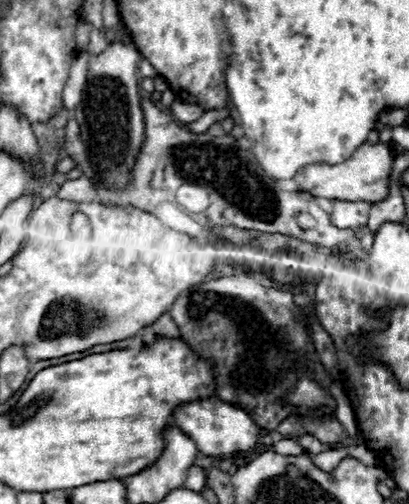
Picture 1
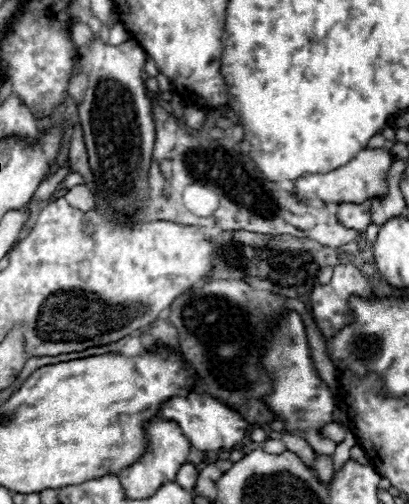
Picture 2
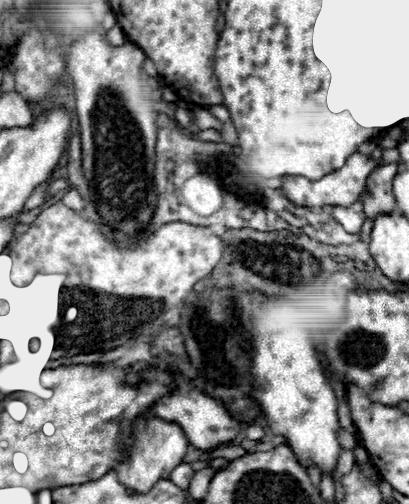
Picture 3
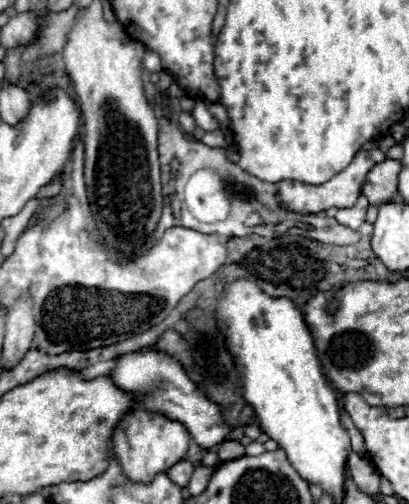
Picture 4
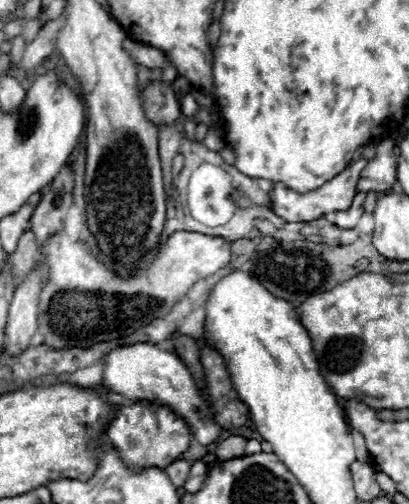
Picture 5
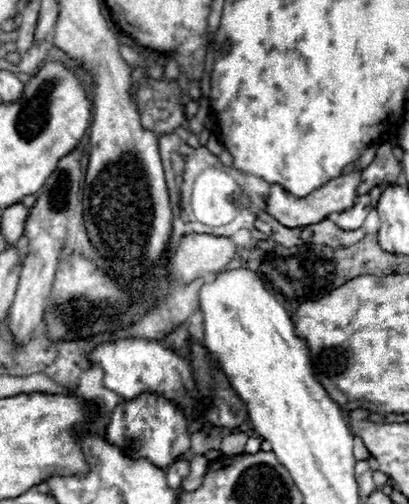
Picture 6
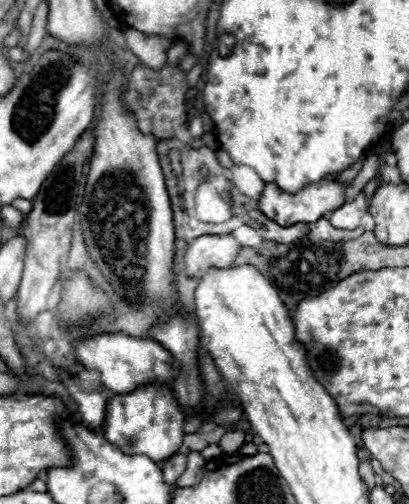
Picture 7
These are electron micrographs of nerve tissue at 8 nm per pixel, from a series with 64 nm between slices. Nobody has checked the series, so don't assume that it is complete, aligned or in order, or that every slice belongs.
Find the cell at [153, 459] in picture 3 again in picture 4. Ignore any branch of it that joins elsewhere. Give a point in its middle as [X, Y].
[145, 445]

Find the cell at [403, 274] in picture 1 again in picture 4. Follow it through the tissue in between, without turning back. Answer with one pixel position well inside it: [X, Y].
[401, 238]

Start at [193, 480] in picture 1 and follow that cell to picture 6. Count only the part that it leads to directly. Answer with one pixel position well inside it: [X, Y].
[175, 474]

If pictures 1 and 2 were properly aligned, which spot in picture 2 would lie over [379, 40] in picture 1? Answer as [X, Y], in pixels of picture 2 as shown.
[385, 41]

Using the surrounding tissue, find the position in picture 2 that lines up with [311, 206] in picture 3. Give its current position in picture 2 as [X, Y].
[316, 207]

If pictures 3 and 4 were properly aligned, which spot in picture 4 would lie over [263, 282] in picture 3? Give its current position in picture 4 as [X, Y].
[263, 286]

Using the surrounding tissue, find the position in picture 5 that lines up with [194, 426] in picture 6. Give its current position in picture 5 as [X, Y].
[192, 425]

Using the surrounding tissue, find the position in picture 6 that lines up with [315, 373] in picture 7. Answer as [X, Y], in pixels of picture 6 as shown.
[313, 374]

